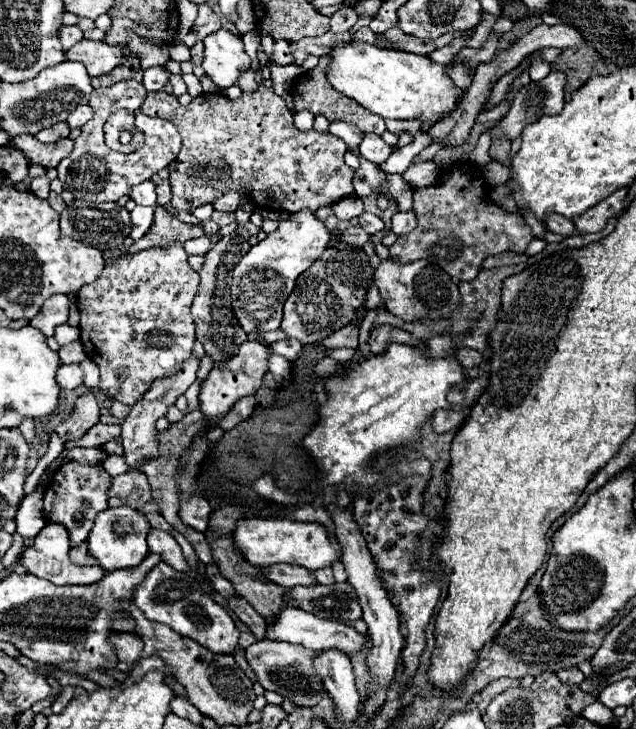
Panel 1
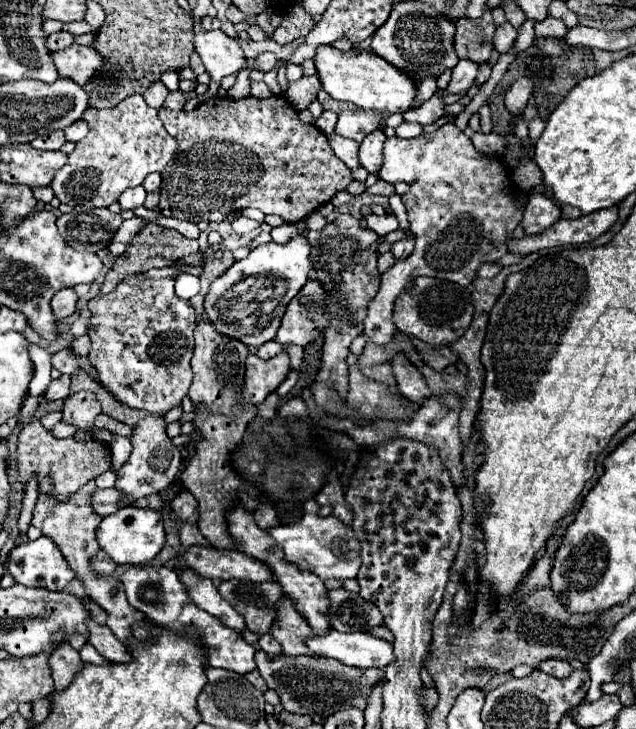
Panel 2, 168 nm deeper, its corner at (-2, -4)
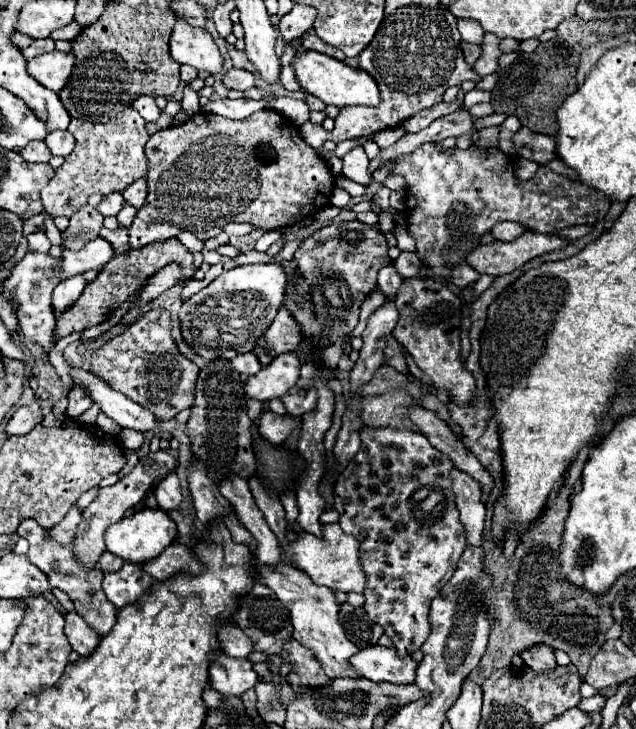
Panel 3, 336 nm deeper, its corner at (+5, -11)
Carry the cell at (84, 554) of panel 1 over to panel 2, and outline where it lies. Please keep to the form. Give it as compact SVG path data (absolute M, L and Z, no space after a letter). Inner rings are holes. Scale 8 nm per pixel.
M99 551L99 553L91 559L91 567L93 567L97 573L101 573L101 575L109 575L109 573L115 571L117 563L113 563L113 561L107 557L105 551Z

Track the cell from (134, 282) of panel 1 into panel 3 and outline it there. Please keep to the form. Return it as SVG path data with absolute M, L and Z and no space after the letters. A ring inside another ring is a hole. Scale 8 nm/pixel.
M156 308L134 322L122 336L98 348L92 356L92 372L100 374L114 390L142 408L148 408L158 420L172 420L178 412L194 404L194 384L200 370L178 352L170 336L170 314Z

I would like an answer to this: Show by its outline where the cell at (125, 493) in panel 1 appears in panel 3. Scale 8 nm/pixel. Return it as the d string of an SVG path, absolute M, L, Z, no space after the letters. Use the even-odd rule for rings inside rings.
M76 506L70 508L70 512L64 516L64 520L48 532L50 538L54 538L62 546L70 544L72 538L74 538L74 534L76 534L76 528L78 528L78 522L80 520L82 520L82 512Z

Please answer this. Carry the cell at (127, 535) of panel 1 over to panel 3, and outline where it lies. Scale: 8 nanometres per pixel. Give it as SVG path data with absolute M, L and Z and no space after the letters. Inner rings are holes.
M144 508L128 518L122 518L118 524L112 524L106 530L106 546L108 546L108 552L120 556L126 562L144 564L156 558L166 546L170 546L176 534L178 534L176 522L170 518L168 512L162 512L160 508Z

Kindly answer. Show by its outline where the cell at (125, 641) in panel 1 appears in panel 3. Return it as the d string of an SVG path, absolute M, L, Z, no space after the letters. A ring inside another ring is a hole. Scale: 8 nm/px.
M68 612L64 618L64 634L72 644L72 650L76 650L80 656L90 656L90 652L98 646L100 636L76 612Z

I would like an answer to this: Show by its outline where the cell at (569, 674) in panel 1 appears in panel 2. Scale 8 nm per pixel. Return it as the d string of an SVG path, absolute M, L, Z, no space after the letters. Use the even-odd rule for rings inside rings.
M545 661L539 669L553 677L569 677L569 673L573 673L573 667L567 661Z

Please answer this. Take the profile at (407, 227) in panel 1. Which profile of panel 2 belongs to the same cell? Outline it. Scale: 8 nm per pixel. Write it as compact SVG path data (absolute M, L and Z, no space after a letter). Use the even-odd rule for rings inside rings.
M415 235L405 237L405 239L397 241L397 243L393 243L393 247L391 247L395 259L403 259L403 257L407 257L413 249L415 249Z

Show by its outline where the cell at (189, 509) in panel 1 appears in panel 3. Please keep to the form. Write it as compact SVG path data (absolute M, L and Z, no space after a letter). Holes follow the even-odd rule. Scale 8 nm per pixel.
M172 472L170 476L162 478L162 482L158 482L156 490L156 500L158 500L158 506L162 510L176 510L182 502L182 492L180 492L180 480L176 476L176 472Z

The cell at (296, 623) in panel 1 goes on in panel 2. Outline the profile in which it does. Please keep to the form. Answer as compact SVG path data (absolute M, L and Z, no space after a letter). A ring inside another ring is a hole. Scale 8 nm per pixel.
M331 629L325 637L309 637L307 647L319 657L331 657L353 667L385 669L393 659L393 645L369 633L341 633Z

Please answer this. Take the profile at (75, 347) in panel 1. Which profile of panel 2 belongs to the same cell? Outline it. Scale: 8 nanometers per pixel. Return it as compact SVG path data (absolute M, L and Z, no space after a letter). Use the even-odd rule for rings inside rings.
M63 349L63 351L55 353L53 355L53 367L59 369L61 373L67 373L67 375L73 375L79 371L77 369L77 357L71 349Z

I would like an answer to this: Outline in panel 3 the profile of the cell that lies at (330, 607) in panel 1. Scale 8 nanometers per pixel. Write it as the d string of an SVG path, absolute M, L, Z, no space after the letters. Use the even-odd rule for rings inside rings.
M350 604L340 606L340 624L342 624L348 640L358 644L360 648L378 644L378 638L384 634L382 626L370 622L364 608L354 608Z

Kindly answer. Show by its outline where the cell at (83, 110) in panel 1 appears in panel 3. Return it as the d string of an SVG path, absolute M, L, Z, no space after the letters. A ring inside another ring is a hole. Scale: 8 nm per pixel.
M56 130L56 132L50 132L48 136L46 136L46 146L50 148L50 152L54 154L54 156L66 156L66 154L70 154L72 152L72 148L74 148L74 136L68 132L68 130Z

